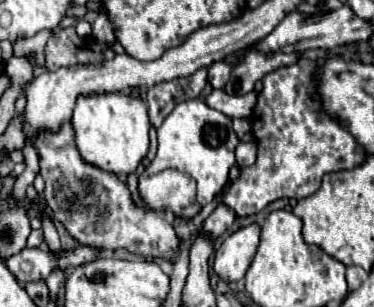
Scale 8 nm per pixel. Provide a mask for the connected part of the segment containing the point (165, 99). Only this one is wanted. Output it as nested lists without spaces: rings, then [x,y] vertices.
[[[201,68],[195,74],[187,76],[187,78],[175,78],[169,82],[161,82],[155,84],[151,88],[147,88],[145,92],[145,102],[149,108],[149,118],[151,124],[157,128],[161,126],[161,122],[165,120],[165,116],[183,100],[191,100],[191,98],[199,98],[201,90],[207,84],[207,70]]]

